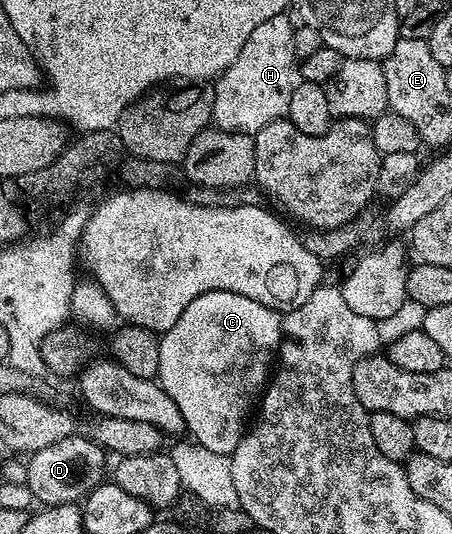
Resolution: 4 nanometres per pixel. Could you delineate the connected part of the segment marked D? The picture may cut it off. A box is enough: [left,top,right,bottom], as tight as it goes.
[26,433,109,507]

